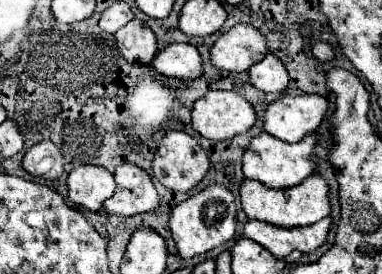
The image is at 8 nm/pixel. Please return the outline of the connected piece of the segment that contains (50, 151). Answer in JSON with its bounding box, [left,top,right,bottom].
[22,141,64,179]

